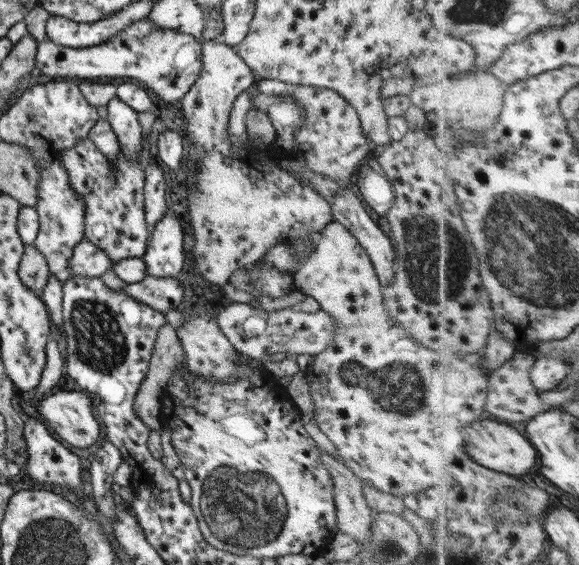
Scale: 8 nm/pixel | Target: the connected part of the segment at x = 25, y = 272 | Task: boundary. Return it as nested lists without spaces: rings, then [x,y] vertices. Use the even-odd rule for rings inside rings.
[[[35,245],[24,246],[24,251],[18,271],[19,277],[25,286],[41,295],[50,275],[48,263]]]

